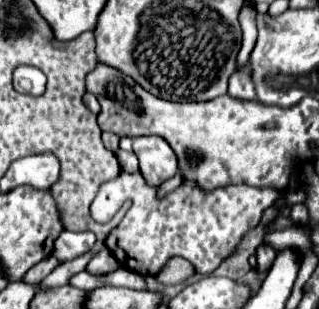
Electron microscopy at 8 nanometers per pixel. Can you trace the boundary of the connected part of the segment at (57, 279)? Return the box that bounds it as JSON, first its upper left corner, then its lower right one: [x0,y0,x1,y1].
[41,241,105,288]

